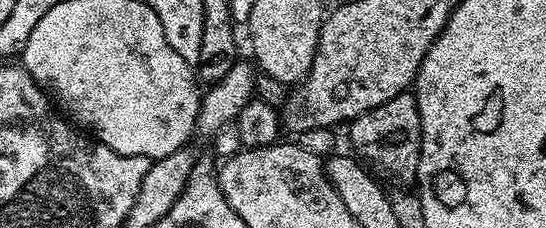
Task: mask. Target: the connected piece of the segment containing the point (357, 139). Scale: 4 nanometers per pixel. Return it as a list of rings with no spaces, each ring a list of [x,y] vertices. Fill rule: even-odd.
[[[404,92],[393,96],[393,100],[385,100],[385,104],[377,104],[377,108],[365,112],[359,118],[352,118],[349,129],[351,129],[351,142],[355,145],[354,153],[364,163],[370,164],[380,175],[388,174],[395,182],[414,183],[416,181],[421,152],[421,116],[415,103],[414,93]]]

